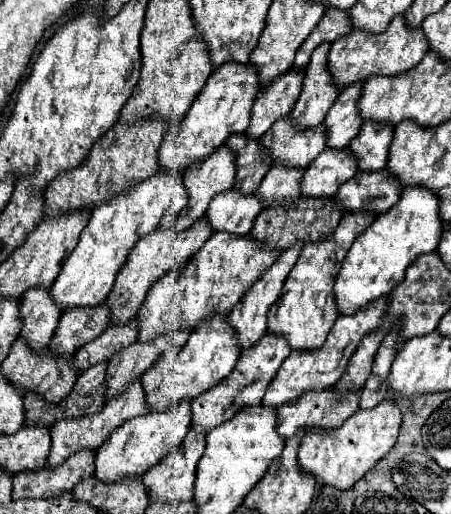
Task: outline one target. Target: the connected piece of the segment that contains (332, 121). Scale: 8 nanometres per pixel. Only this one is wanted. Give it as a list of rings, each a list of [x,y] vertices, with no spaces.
[[[349,85],[337,97],[333,107],[329,109],[323,125],[325,125],[325,139],[329,149],[347,149],[351,139],[361,129],[361,117],[357,115],[355,103],[359,101],[361,85]]]

